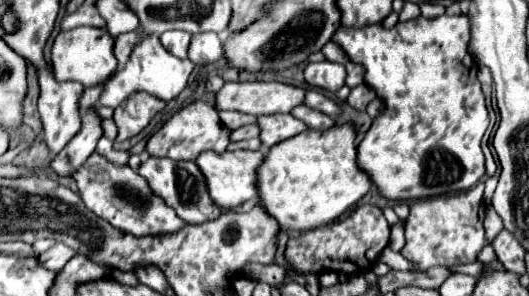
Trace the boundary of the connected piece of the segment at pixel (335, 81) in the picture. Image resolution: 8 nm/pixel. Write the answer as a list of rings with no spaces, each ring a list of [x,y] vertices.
[[[308,62],[304,68],[304,80],[312,88],[322,88],[328,92],[336,92],[344,86],[346,68],[334,62]]]

